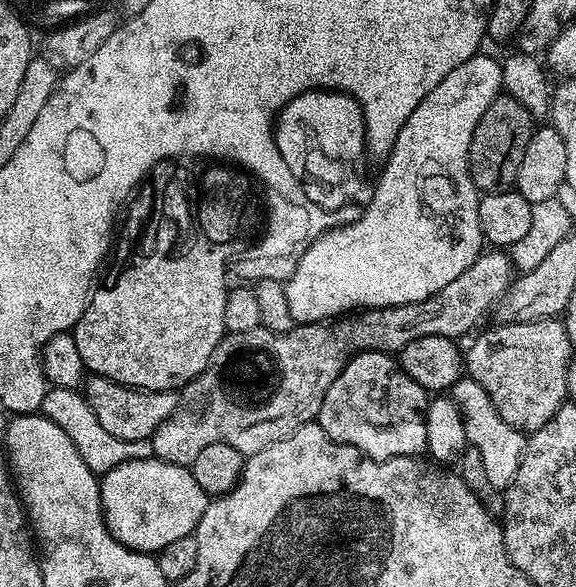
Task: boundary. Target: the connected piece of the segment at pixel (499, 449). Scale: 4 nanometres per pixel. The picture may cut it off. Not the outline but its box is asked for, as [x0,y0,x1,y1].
[451,378,526,490]

